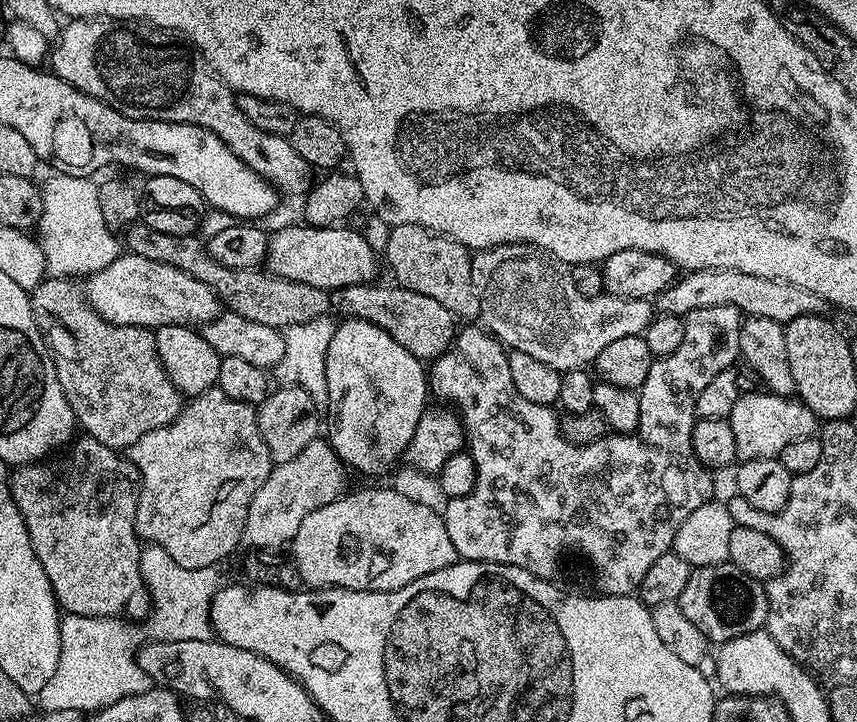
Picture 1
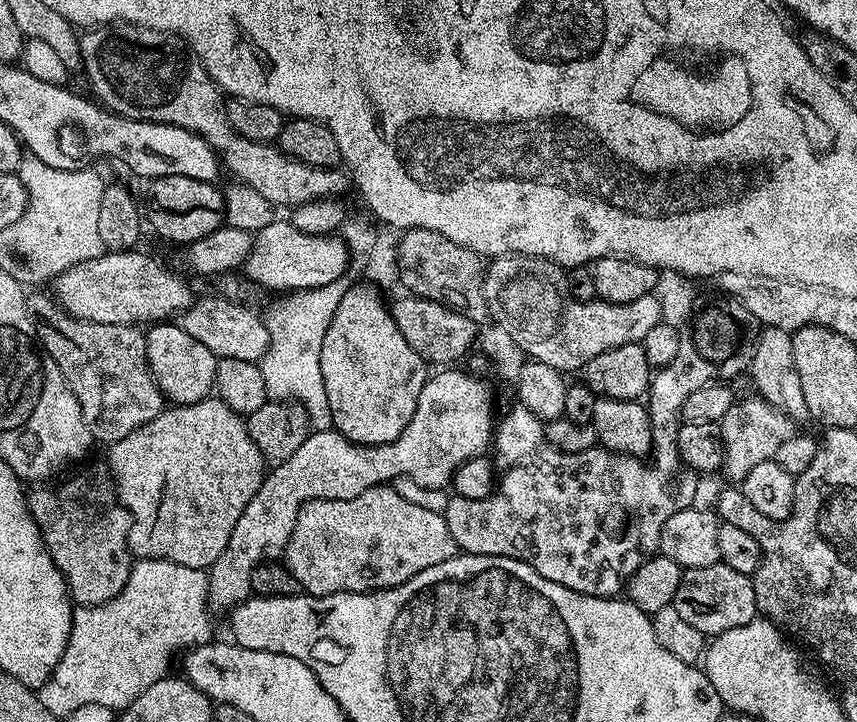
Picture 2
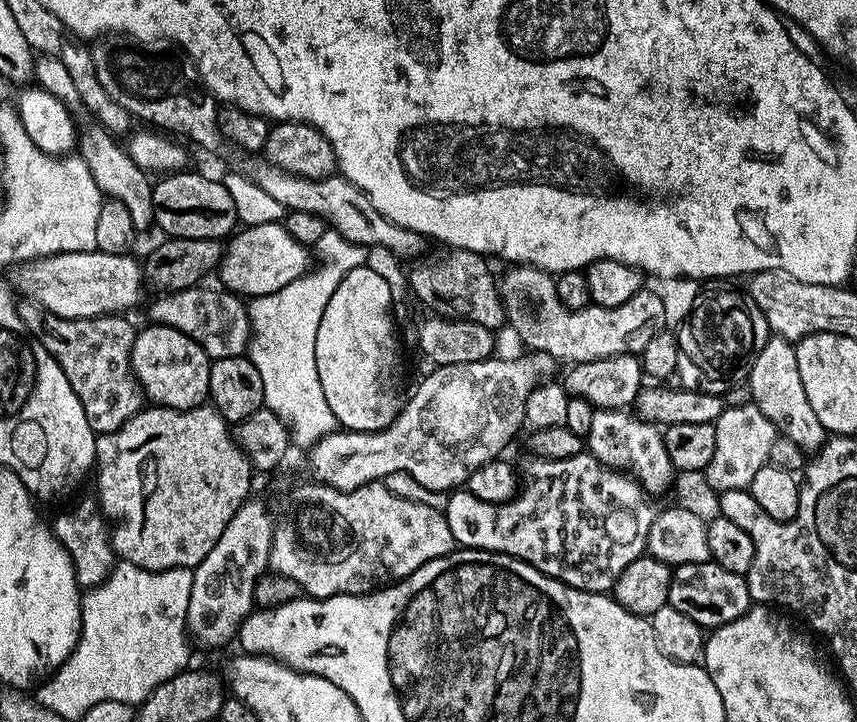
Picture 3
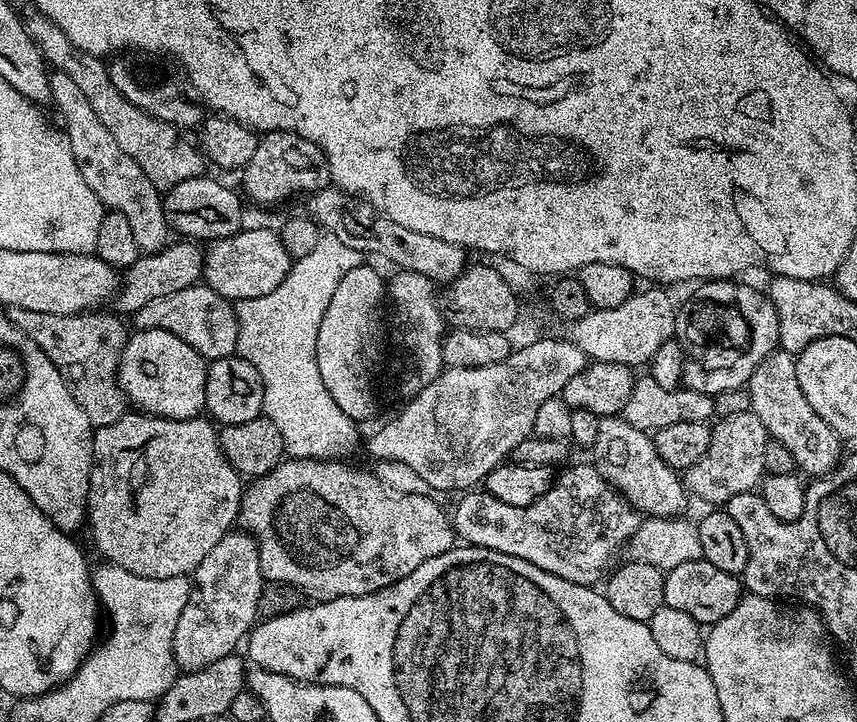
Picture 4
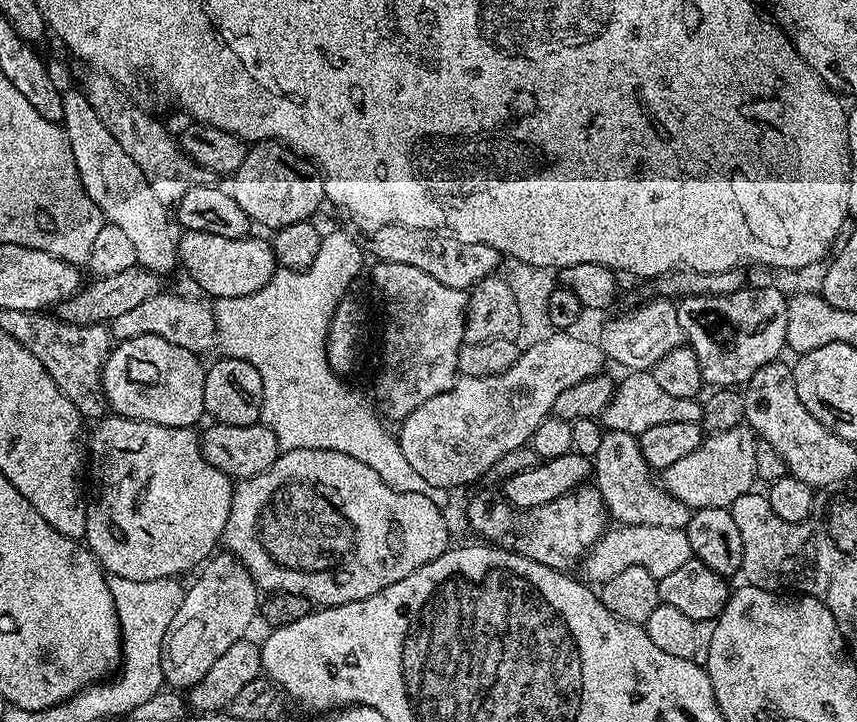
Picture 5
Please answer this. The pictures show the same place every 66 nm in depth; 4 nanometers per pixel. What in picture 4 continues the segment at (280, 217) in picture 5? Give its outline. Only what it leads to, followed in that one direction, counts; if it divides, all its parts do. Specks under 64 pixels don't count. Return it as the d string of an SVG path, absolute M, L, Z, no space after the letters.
M266 132L260 136L254 158L242 169L243 195L256 204L280 204L299 192L311 194L332 184L330 166L324 151L296 132Z

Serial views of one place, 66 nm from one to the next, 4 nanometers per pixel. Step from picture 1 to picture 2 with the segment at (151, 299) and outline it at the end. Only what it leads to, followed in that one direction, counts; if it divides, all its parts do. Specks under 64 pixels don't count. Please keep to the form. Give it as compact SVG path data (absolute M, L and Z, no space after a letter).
M141 250L105 251L103 256L75 264L55 277L55 299L74 318L103 324L151 326L179 317L192 305L192 288L164 264Z

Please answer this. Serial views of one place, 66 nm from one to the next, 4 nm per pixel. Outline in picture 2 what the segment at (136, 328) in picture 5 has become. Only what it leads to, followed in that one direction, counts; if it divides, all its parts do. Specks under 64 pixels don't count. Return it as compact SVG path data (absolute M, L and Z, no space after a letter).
M219 294L193 299L192 305L178 317L178 323L190 338L202 342L217 358L242 358L259 362L266 354L270 334L266 330L261 313L251 312L243 303L226 300Z

